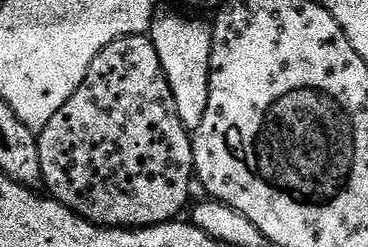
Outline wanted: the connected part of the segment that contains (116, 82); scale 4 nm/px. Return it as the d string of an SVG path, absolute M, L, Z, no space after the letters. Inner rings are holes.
M132 34L126 38L115 40L91 60L91 68L87 68L87 76L83 84L47 120L47 124L37 134L37 147L39 148L39 164L41 165L41 182L44 189L55 199L67 208L71 208L81 218L89 222L94 222L97 226L107 226L110 228L124 228L126 230L139 230L142 226L161 226L165 222L171 222L182 217L181 209L185 205L188 207L189 189L195 186L195 171L193 168L193 140L190 131L186 130L185 125L179 120L177 109L175 108L175 96L171 92L171 84L161 67L159 52L155 52L155 44L144 34Z

